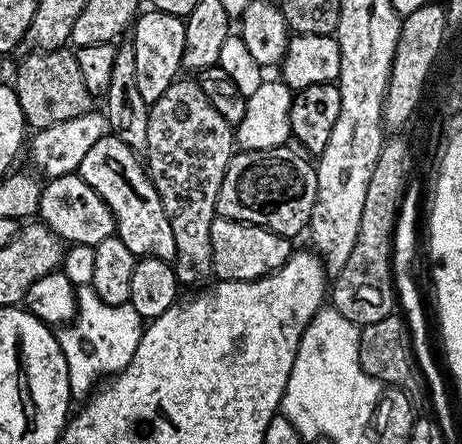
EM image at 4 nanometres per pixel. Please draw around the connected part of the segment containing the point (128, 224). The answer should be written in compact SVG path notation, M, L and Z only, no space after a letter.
M114 135L98 139L98 143L83 156L78 172L82 180L102 195L116 220L115 236L126 243L126 248L136 258L153 257L169 263L176 260L174 230L170 227L170 219L166 219L158 191L152 186L141 158L133 149L126 147L122 139Z

